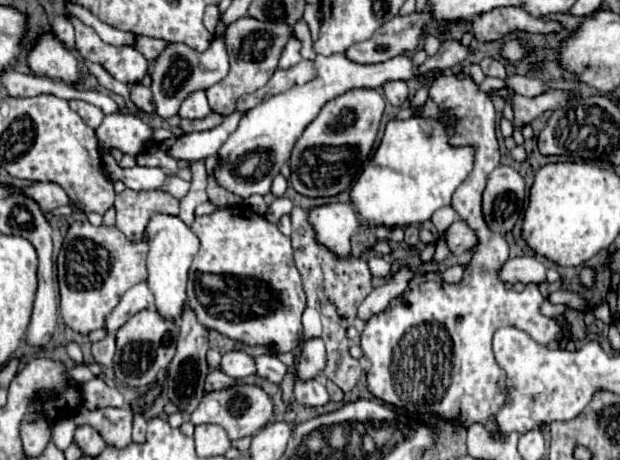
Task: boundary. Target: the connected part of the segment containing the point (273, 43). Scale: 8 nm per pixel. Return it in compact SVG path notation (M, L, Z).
M241 17L233 21L225 31L225 47L229 55L229 73L225 79L215 83L207 89L207 99L213 111L225 115L231 115L235 111L235 103L245 93L255 93L261 89L271 75L277 69L277 61L281 57L281 51L291 35L291 29L285 23L269 23L269 21L257 21L253 17Z

